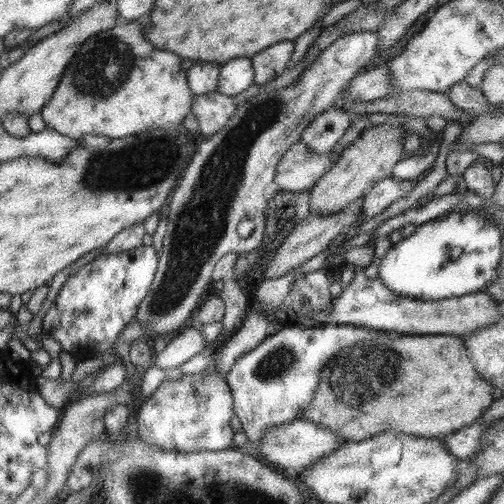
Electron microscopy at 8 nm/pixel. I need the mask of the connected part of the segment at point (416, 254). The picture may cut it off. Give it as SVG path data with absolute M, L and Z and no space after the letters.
M448 213L417 226L410 237L392 244L380 263L378 278L397 295L422 300L449 299L480 292L497 279L503 228L473 213Z

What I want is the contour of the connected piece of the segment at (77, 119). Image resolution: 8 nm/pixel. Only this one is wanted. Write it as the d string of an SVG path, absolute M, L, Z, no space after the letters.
M149 16L142 20L119 23L114 28L99 32L84 41L76 51L74 58L64 69L58 87L52 98L40 111L46 127L79 140L88 134L99 134L108 138L126 138L150 132L157 128L182 127L185 116L191 112L194 93L188 87L187 71L182 69L184 61L177 54L160 50L148 42L143 35Z

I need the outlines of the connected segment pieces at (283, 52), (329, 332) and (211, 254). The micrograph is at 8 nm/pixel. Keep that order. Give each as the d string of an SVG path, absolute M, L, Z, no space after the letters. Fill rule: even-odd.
M280 41L249 57L254 69L254 85L268 85L284 70L294 50L294 41Z
M289 321L233 364L225 380L233 396L233 411L242 423L242 432L252 444L260 442L266 429L299 418L318 386L318 376L326 363L345 347L376 340L380 331L352 325L308 324Z
M370 32L348 33L334 40L305 68L299 78L286 88L278 90L266 90L254 94L251 99L239 104L235 114L230 120L208 140L198 144L196 152L191 154L188 166L178 179L178 186L172 194L169 194L168 228L163 239L162 249L158 251L157 271L150 287L149 294L140 303L136 316L129 322L132 326L135 322L150 324L145 337L152 339L176 330L183 324L193 321L196 310L206 297L208 282L212 280L215 264L228 253L250 252L258 248L264 238L266 225L266 212L269 196L267 189L273 185L275 169L281 156L296 142L302 140L304 129L321 112L333 107L343 97L349 83L358 73L365 70L376 61L378 37ZM240 222L252 222L252 232L242 238L238 232Z

